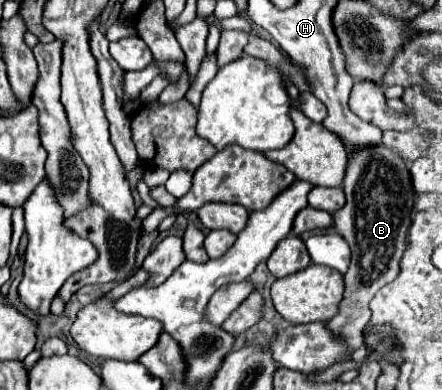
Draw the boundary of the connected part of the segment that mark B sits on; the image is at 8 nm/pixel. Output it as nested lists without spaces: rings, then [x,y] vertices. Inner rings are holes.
[[[377,146],[349,156],[343,190],[347,204],[333,214],[333,230],[337,230],[349,244],[351,264],[345,274],[345,294],[339,312],[327,326],[331,332],[343,336],[351,350],[357,350],[363,346],[365,326],[371,318],[371,298],[399,272],[399,260],[411,226],[413,186],[405,160],[387,146]]]

